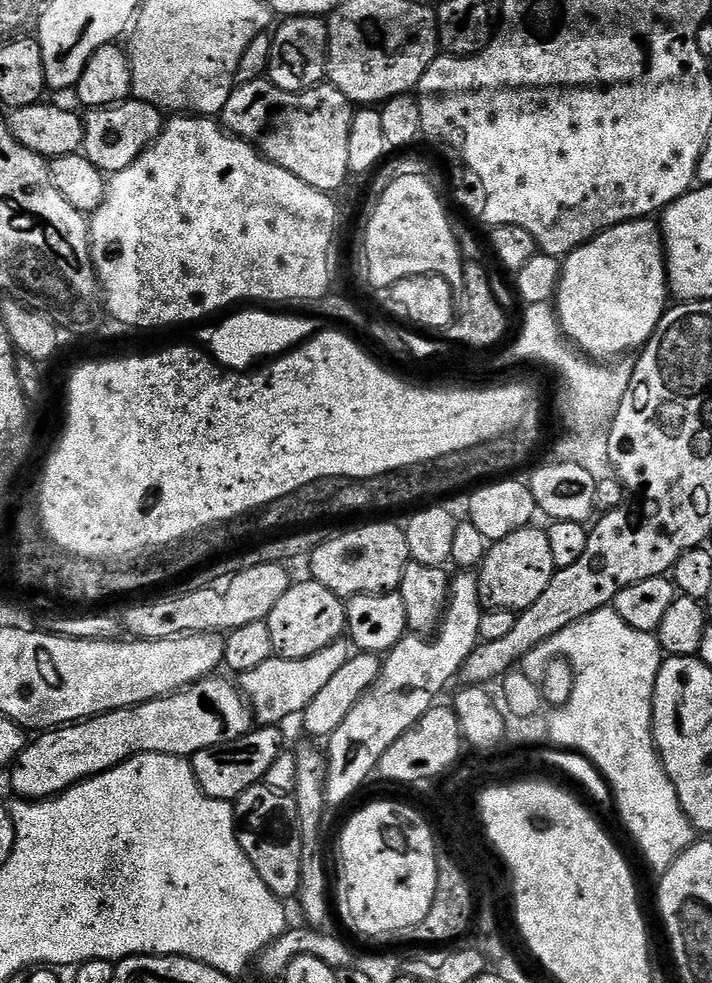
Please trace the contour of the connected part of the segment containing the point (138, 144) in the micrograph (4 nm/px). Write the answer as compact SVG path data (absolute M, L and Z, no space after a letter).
M135 98L112 104L108 108L91 109L87 115L83 117L82 154L97 170L105 174L126 170L130 162L137 160L159 138L166 123L165 113L161 109L155 108L150 102L142 102Z

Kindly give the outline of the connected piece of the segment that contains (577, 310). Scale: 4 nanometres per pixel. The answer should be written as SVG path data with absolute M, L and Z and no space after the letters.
M655 219L631 220L607 228L563 257L554 307L561 333L588 355L585 357L608 362L623 357L623 352L643 348L669 304L668 266Z

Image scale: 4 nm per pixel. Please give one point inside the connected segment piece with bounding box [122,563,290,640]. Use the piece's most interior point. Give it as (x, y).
(246, 595)

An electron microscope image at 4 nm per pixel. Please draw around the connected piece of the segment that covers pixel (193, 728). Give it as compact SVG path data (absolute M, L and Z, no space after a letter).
M219 675L205 676L197 684L193 684L160 700L151 700L145 704L135 704L133 708L119 708L106 712L102 716L92 716L74 724L57 726L44 730L33 739L16 759L10 769L12 788L17 797L25 800L46 800L49 796L58 796L67 788L73 788L81 780L91 780L93 776L106 770L116 768L131 756L139 756L141 752L161 752L167 756L190 758L203 748L213 748L236 740L251 732L254 717L248 701L244 699L239 687L228 680L219 680Z

